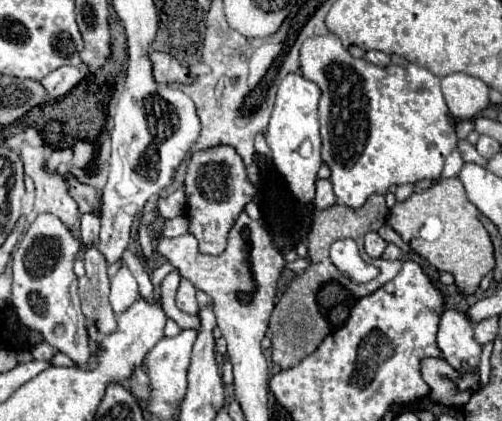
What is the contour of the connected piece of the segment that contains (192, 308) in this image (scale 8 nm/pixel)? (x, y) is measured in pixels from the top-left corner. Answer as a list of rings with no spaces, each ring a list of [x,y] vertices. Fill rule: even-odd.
[[[182,278],[182,282],[180,282],[178,294],[176,294],[176,304],[186,314],[198,314],[198,310],[200,310],[198,302],[196,302],[196,288],[186,278]]]

